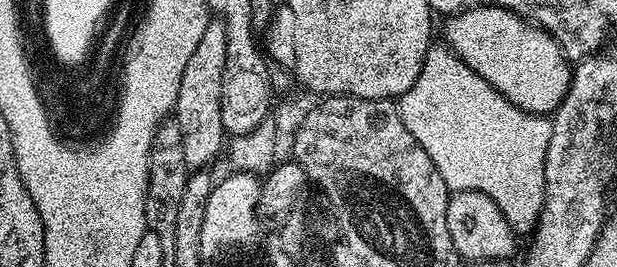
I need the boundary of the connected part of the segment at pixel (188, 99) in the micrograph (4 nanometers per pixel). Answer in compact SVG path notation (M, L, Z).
M211 18L208 19L205 26L205 34L201 34L201 42L197 42L197 46L193 49L193 54L189 58L189 63L185 65L185 74L181 74L181 90L177 90L177 102L175 103L175 110L173 113L174 120L181 126L181 134L183 135L183 141L185 142L185 162L188 169L191 170L203 170L211 164L219 156L219 151L224 151L225 133L223 131L223 123L221 122L221 98L223 97L223 75L225 74L225 46L227 45L227 26L223 23L222 19Z

